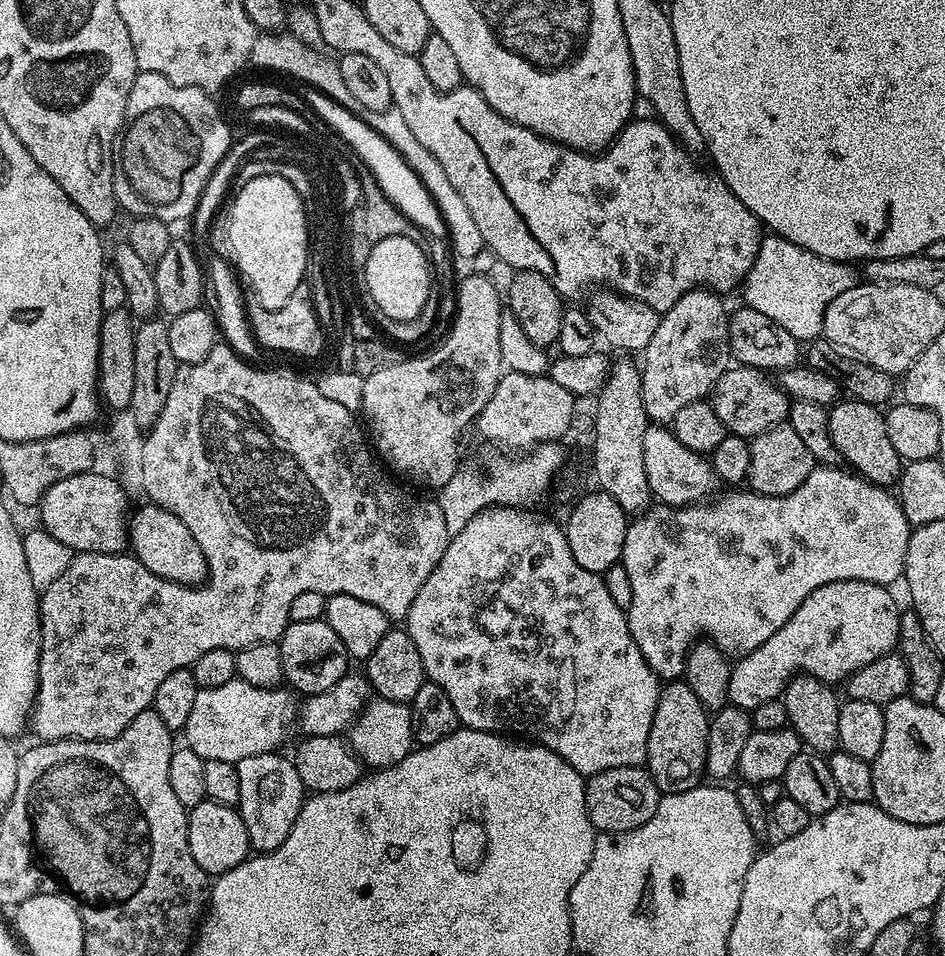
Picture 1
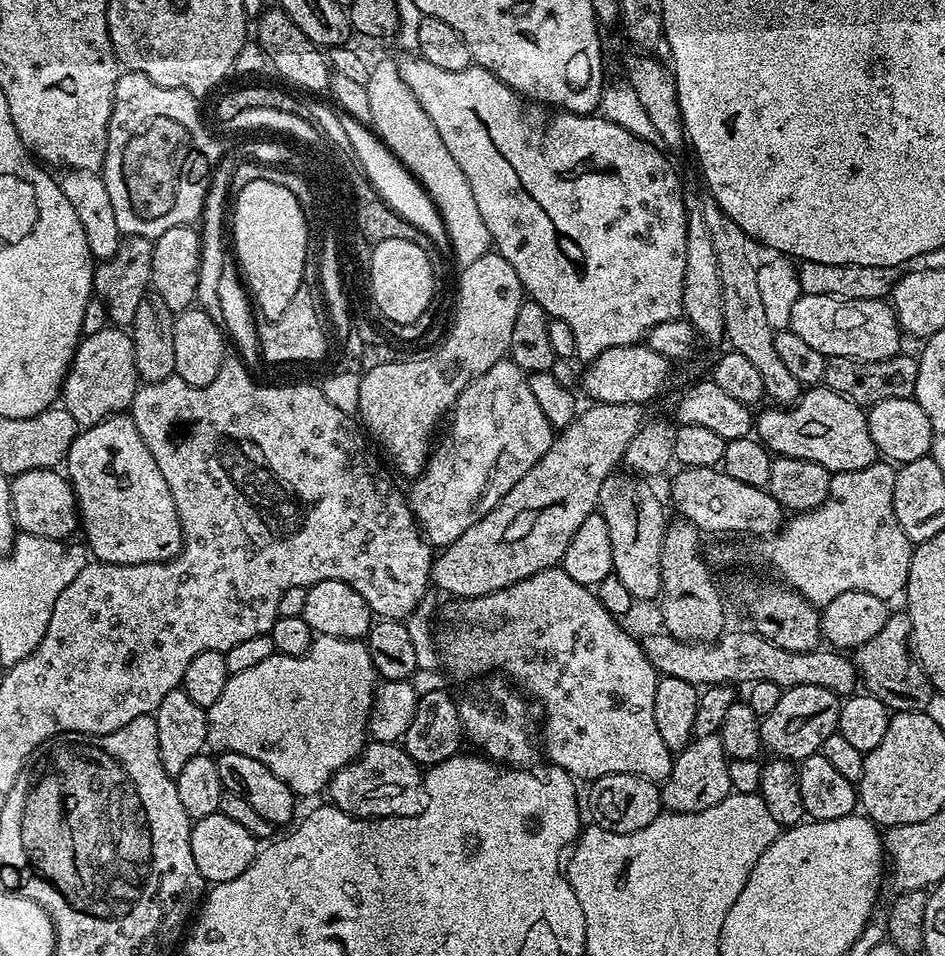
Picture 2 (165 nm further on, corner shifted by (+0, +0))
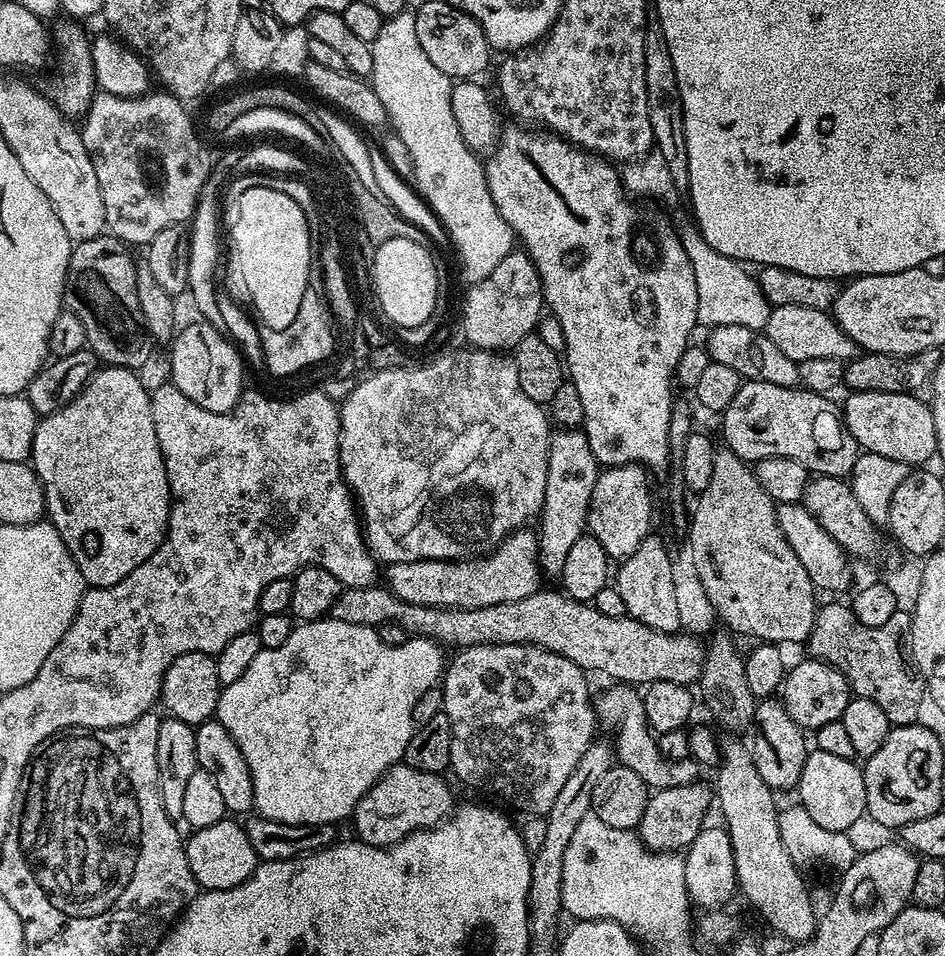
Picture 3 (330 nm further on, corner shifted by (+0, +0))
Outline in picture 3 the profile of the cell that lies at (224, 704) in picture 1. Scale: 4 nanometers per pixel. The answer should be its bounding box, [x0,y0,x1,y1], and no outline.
[215,618,446,825]

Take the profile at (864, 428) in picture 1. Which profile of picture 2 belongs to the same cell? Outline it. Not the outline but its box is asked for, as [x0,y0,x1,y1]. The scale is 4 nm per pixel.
[754,386,878,474]

